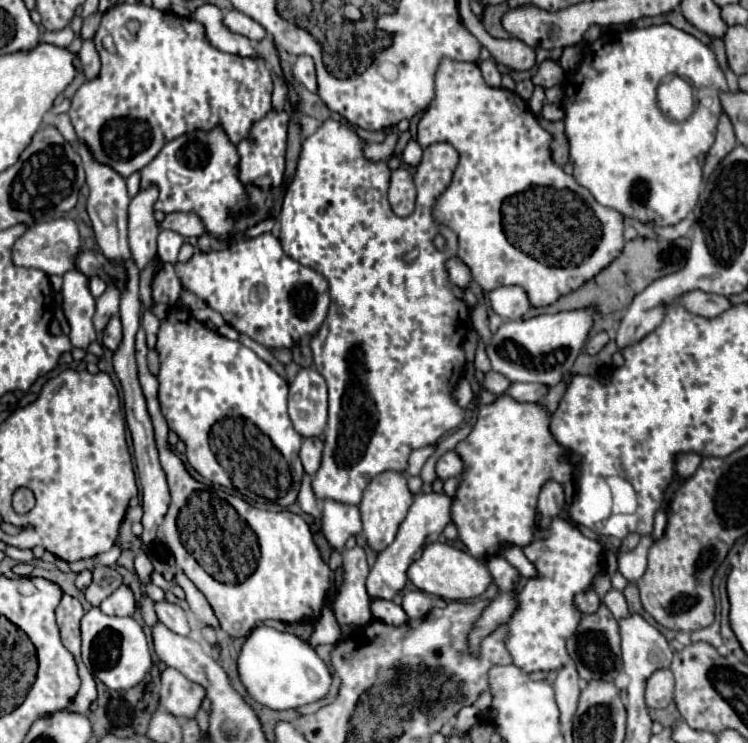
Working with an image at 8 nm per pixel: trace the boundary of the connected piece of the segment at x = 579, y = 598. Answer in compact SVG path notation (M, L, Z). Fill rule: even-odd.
M587 590L575 596L575 608L581 614L591 614L593 610L597 610L597 606L599 606L599 598L597 594L593 594L593 590Z

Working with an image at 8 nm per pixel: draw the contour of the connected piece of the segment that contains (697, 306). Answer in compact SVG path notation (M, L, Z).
M701 290L683 294L681 302L689 312L693 312L697 316L703 316L703 318L717 318L719 314L723 314L723 312L727 312L731 308L731 304L729 304L729 300L725 296L705 294Z

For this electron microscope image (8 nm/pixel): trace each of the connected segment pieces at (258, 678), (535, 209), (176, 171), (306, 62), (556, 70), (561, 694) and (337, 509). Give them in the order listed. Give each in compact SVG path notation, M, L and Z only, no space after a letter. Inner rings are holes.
M257 626L245 640L239 654L239 676L249 696L271 710L301 708L327 696L331 688L331 670L317 652L301 638Z
M447 58L441 60L435 78L435 98L421 118L419 138L421 146L449 142L461 156L451 186L443 192L443 196L437 198L435 218L457 234L457 256L467 264L471 278L485 292L505 284L517 284L525 288L533 306L547 306L559 296L577 290L577 286L593 278L621 254L625 244L623 216L597 204L583 186L579 186L577 194L575 178L567 176L551 158L553 136L539 126L529 106L525 112L525 102L521 96L517 96L515 104L515 92L511 92L509 100L509 90L487 86L477 64Z
M221 126L213 130L193 130L167 142L157 158L141 170L141 190L151 186L159 188L155 210L163 214L191 212L203 220L205 234L233 246L245 240L245 234L233 234L237 218L249 208L249 194L239 180L239 154L237 146L229 140Z
M299 56L297 62L293 64L293 78L297 82L301 82L307 90L315 92L317 90L317 82L315 82L315 64L313 64L313 58Z
M545 60L539 66L539 72L533 76L533 82L541 84L545 90L553 88L553 84L559 84L561 80L563 80L563 70L557 62L551 62L551 60Z
M567 664L559 670L557 680L553 684L555 688L555 700L561 710L561 724L567 724L575 710L577 710L577 700L579 700L579 674L573 664Z
M323 500L323 532L335 550L343 550L349 536L357 536L363 532L361 512L357 506Z

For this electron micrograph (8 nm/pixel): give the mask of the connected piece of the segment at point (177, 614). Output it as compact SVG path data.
M157 602L155 612L161 624L165 624L169 630L173 630L179 636L189 636L189 624L187 624L187 614L181 606L171 604L171 602Z

